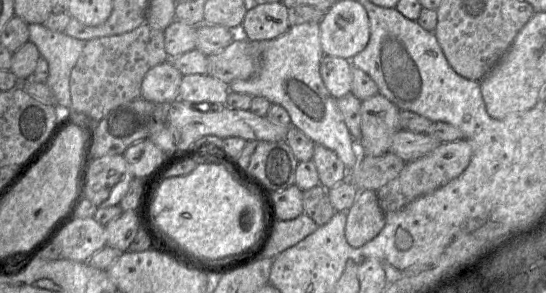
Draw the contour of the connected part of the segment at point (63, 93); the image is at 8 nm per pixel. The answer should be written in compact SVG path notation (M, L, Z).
M28 24L28 29L29 41L35 44L49 66L45 84L53 92L57 105L70 109L70 74L86 41L71 37L65 32L52 31L43 24Z

